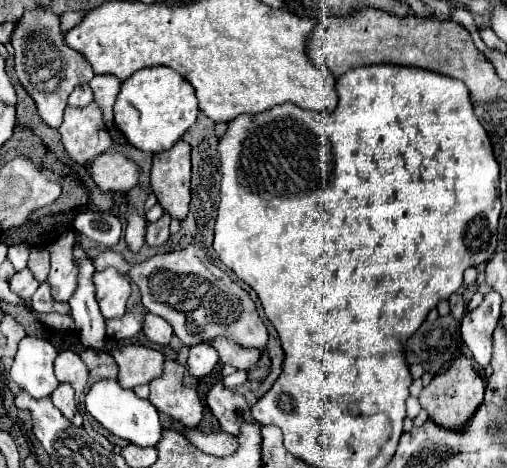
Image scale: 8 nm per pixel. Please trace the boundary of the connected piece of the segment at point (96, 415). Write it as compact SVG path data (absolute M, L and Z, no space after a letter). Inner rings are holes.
M108 378L108 380L98 380L96 384L92 384L88 394L86 394L86 410L108 432L128 440L130 444L136 444L136 446L142 446L142 448L144 446L156 446L160 436L162 436L158 410L152 406L152 402L138 398L134 394L134 390L122 388L118 380Z

